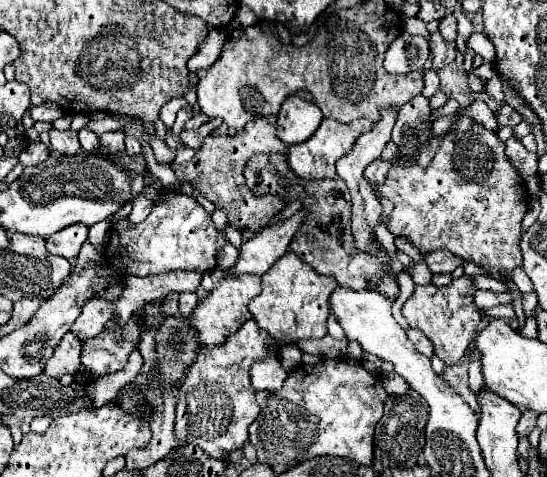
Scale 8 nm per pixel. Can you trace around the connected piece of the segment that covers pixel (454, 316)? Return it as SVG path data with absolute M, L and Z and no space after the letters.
M463 275L455 279L449 287L433 287L433 285L417 285L413 295L403 303L403 317L409 321L409 327L419 329L431 339L435 355L445 363L453 365L457 363L463 355L465 349L469 347L477 325L481 321L481 313L473 301L477 287L473 285L469 275Z

